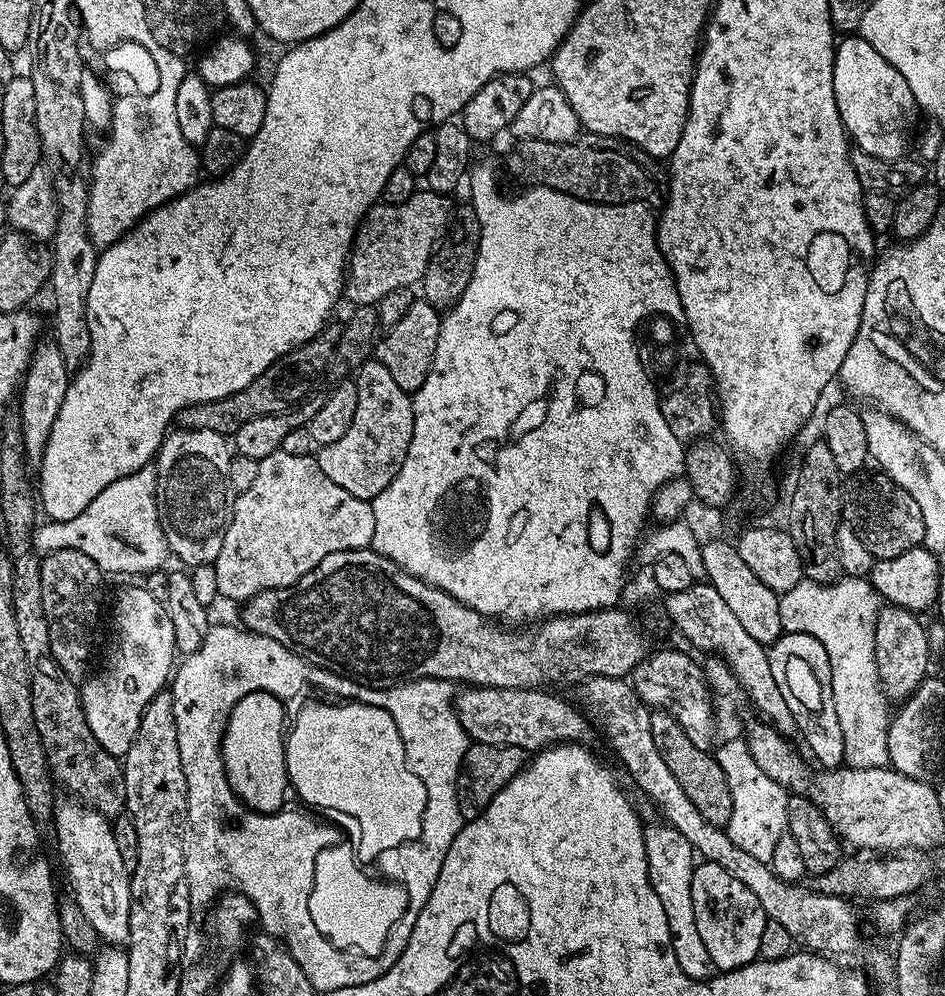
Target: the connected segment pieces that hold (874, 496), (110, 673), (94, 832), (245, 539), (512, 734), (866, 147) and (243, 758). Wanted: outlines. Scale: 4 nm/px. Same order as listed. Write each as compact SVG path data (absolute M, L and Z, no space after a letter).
M871 471L857 475L853 479L857 480L849 488L847 485L842 500L843 523L853 528L854 534L876 560L897 558L904 551L921 547L924 543L924 523L918 502L914 502L914 498L910 498L902 486L895 484L883 472Z
M146 586L124 589L112 610L108 654L102 669L93 671L80 688L87 725L98 744L111 756L122 758L133 744L142 711L171 679L175 649L173 620L163 601L156 600Z
M64 798L54 809L56 824L56 848L72 887L71 899L82 906L90 926L105 945L120 946L128 939L130 926L130 886L132 881L126 866L122 866L122 854L114 842L109 819L92 808L87 808L75 798Z
M282 451L270 454L255 465L256 473L248 484L248 489L230 504L228 529L222 538L222 550L218 550L215 568L217 570L217 590L228 600L246 602L266 590L289 588L297 584L303 576L310 574L326 554L338 554L342 550L369 547L374 538L374 510L371 503L362 498L354 498L330 482L322 474L315 455L298 457Z
M468 686L463 689L464 693L455 697L456 717L461 726L466 730L469 741L478 744L501 744L502 746L518 746L524 749L525 753L535 754L543 749L552 747L553 744L578 744L587 741L588 728L590 729L590 721L575 703L563 700L560 696L555 696L555 691L545 690L544 688L482 688L479 686Z
M848 34L841 44L835 45L834 102L838 102L838 114L844 123L851 143L859 151L873 155L878 160L901 159L912 140L916 128L916 99L906 86L906 78L858 34Z
M256 692L246 694L236 704L236 709L228 719L228 731L224 733L224 767L235 774L240 767L240 776L232 780L232 791L242 801L245 808L254 812L273 811L274 794L290 787L286 774L286 762L280 758L272 760L274 754L280 754L280 704L272 696L259 696Z

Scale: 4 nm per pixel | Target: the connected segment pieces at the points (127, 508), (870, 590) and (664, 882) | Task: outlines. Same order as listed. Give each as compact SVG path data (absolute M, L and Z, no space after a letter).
M149 466L130 474L126 478L118 478L118 482L110 482L78 518L64 520L64 528L47 528L41 523L34 532L34 548L37 553L47 554L54 550L82 550L86 558L94 558L94 562L105 574L125 572L128 576L136 576L163 569L164 563L170 560L168 543L160 529L160 519L156 509L156 469Z
M847 576L833 584L819 584L813 580L802 579L794 590L779 597L781 626L788 634L818 638L830 658L830 674L834 690L834 710L838 714L838 723L842 726L842 746L844 747L844 764L858 770L874 770L889 767L890 752L887 749L887 732L890 721L890 701L880 684L878 662L874 650L874 634L882 599L868 578Z
M663 822L648 824L644 829L646 862L650 886L654 886L654 894L662 901L662 910L666 910L666 922L670 926L670 938L674 946L674 954L678 958L678 966L692 980L706 980L713 975L712 959L698 934L698 922L694 922L694 898L690 894L694 853L690 842Z

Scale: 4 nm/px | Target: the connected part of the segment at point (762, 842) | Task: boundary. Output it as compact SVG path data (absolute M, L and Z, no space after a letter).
M729 738L719 747L715 749L714 755L722 766L722 774L726 774L731 798L730 822L725 825L725 832L730 840L746 853L753 855L758 861L771 863L774 847L787 831L790 793L778 782L774 782L774 778L770 778L770 774L766 774L758 766L758 762L754 762L747 739Z

